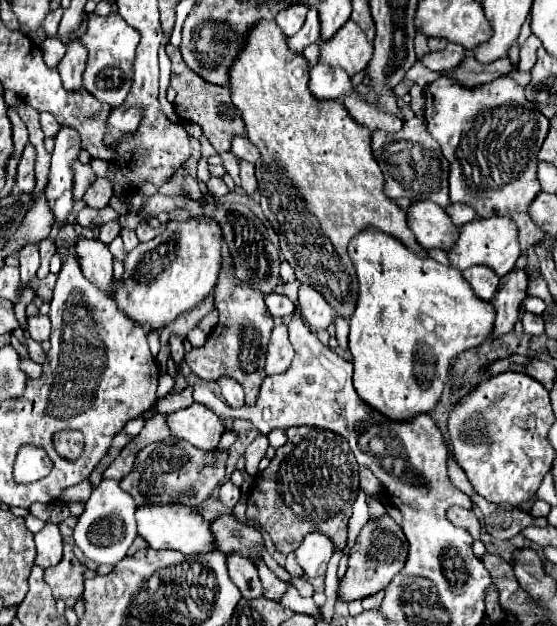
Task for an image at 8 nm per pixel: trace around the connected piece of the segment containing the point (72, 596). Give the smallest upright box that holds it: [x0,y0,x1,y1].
[44,517,98,609]

